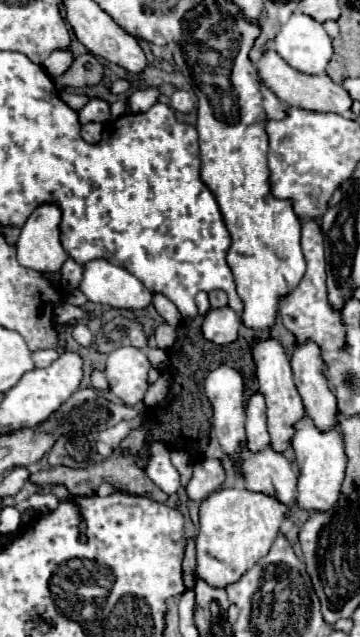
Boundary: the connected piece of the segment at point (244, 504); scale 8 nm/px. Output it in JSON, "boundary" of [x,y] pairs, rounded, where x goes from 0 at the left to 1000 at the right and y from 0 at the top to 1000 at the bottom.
{"boundary":[[[639,766],[639,769],[606,769],[583,776],[561,794],[556,794],[556,835],[544,845],[544,898],[556,907],[567,907],[589,920],[633,920],[656,914],[683,895],[694,895],[722,876],[733,876],[756,857],[756,851],[772,845],[778,826],[800,810],[800,794],[778,785],[761,785],[761,779],[739,779],[739,772],[694,772],[683,766]]]}

